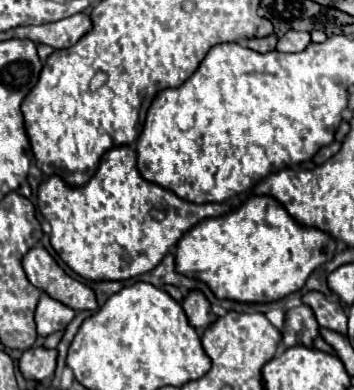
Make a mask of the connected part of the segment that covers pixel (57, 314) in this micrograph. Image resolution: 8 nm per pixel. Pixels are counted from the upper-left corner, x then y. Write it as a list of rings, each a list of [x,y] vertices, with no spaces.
[[[42,293],[40,303],[36,307],[36,329],[38,335],[48,337],[56,331],[64,331],[68,323],[74,319],[74,311],[70,307],[64,307],[62,303],[50,299],[46,293]]]

